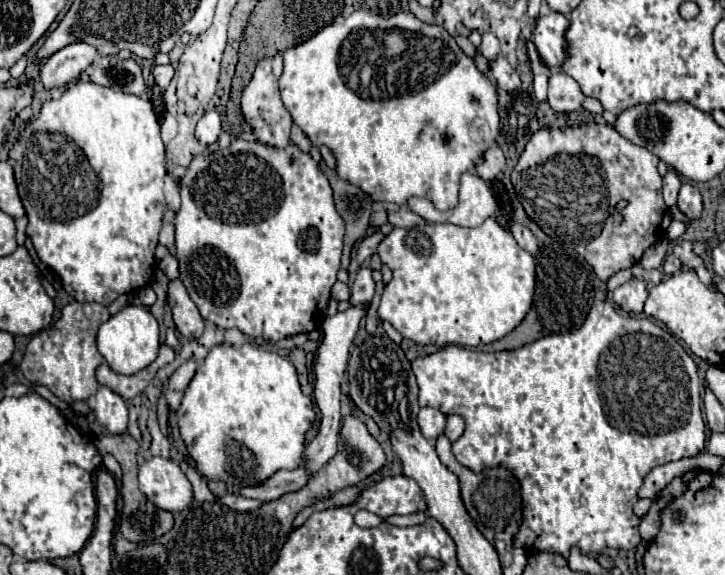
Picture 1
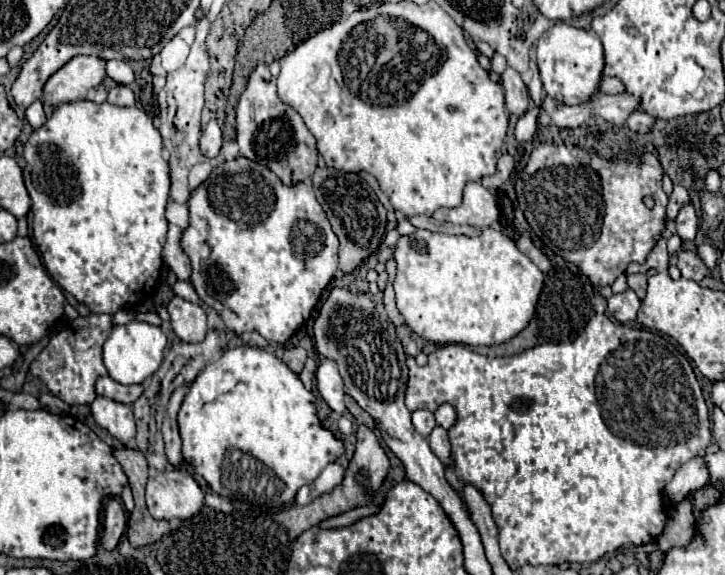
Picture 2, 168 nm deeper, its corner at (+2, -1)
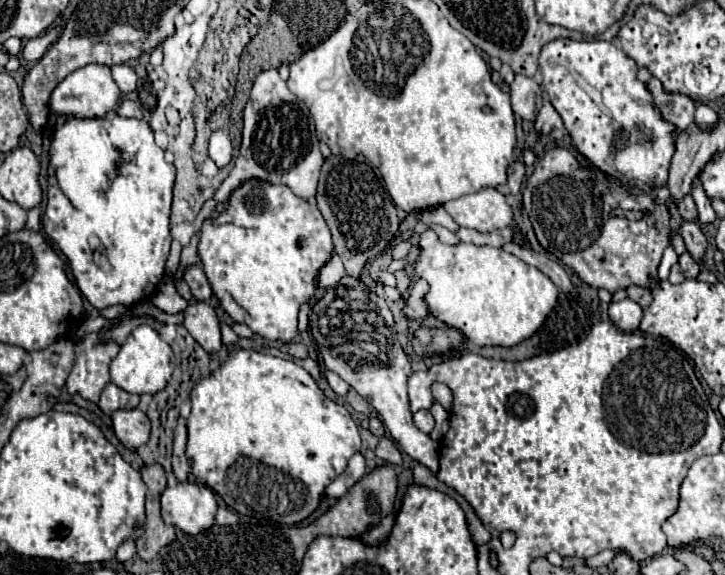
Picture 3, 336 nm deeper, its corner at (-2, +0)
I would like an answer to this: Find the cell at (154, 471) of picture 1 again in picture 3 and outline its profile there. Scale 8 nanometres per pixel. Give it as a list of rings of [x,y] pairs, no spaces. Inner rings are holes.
[[[180,481],[162,493],[162,519],[184,533],[198,533],[214,523],[218,503],[214,491],[198,481]]]

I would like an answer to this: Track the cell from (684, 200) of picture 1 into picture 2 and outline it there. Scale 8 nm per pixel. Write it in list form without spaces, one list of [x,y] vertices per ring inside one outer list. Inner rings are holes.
[[[686,204],[680,214],[676,216],[676,230],[678,230],[678,236],[682,240],[694,240],[696,238],[696,230],[698,230],[698,216],[696,216],[696,210],[690,204]]]

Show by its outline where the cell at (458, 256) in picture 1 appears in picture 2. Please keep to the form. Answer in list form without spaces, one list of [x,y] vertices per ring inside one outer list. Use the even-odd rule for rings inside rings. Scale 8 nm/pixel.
[[[484,228],[482,234],[474,238],[416,230],[414,234],[400,238],[394,258],[398,264],[394,278],[398,310],[418,336],[436,344],[498,346],[512,340],[534,316],[534,308],[544,286],[544,274],[532,264],[532,260],[518,252],[516,244],[508,236],[494,228]]]

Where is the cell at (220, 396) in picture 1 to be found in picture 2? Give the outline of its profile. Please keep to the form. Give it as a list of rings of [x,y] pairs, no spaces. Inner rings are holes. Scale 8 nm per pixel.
[[[236,346],[226,350],[216,362],[210,362],[196,376],[178,412],[184,460],[194,464],[194,470],[222,498],[258,506],[264,504],[268,508],[294,504],[298,488],[312,484],[326,464],[334,462],[346,452],[344,440],[336,438],[332,430],[322,426],[312,400],[314,394],[304,388],[298,374],[294,374],[274,354],[252,346]]]

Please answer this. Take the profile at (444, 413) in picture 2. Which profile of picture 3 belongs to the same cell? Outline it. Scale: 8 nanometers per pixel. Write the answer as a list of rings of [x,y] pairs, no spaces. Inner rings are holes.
[[[434,383],[434,397],[446,411],[450,411],[450,407],[452,407],[452,391],[446,385]]]

